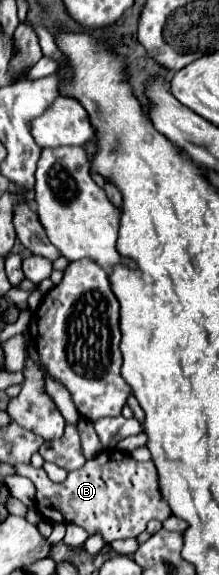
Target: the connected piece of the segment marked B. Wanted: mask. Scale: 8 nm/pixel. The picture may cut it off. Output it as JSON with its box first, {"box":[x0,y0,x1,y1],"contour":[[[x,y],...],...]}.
{"box":[16,449,172,543],"contour":[[[120,449],[100,451],[94,459],[86,461],[84,467],[80,467],[76,471],[70,471],[66,481],[62,481],[62,483],[52,483],[44,469],[34,469],[32,465],[16,465],[16,471],[18,471],[18,475],[34,481],[34,485],[38,489],[36,491],[36,509],[48,521],[52,521],[52,523],[76,523],[76,525],[84,527],[88,533],[98,531],[98,533],[102,533],[106,543],[110,543],[114,539],[138,537],[146,529],[146,523],[150,519],[166,521],[172,515],[168,505],[164,505],[164,501],[160,501],[154,463],[152,461],[136,461],[130,453],[124,453]]]}

